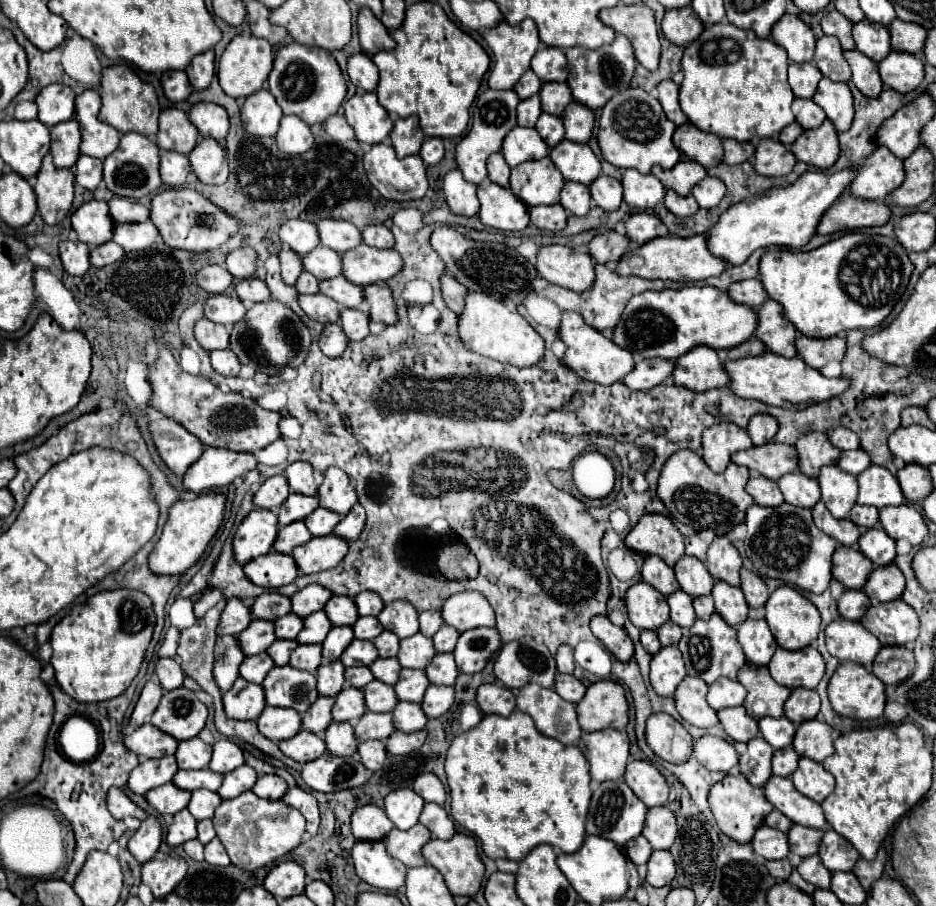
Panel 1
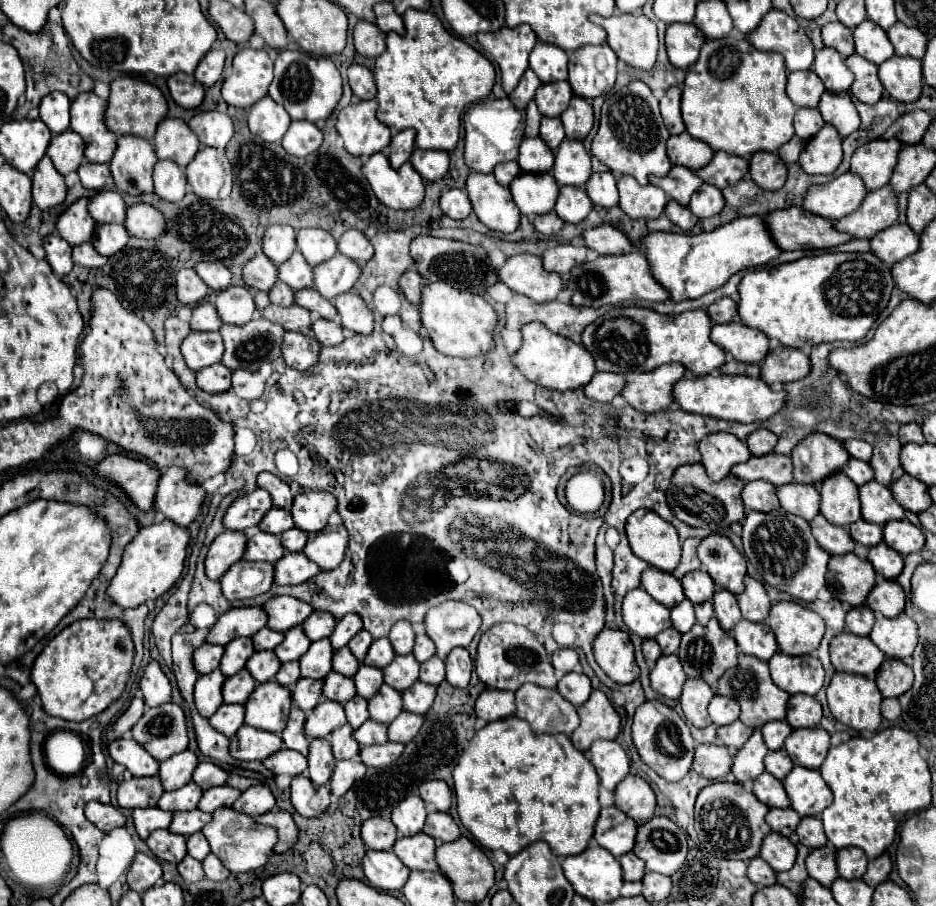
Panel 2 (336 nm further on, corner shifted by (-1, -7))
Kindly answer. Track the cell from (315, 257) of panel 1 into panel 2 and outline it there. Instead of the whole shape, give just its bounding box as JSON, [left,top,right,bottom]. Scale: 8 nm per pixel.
[277,252,313,290]

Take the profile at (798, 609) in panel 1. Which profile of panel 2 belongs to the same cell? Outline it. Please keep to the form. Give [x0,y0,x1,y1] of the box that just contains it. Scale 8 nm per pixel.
[769,600,823,654]

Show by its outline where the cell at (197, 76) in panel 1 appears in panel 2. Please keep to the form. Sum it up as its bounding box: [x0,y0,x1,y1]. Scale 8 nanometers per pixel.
[195,46,225,88]

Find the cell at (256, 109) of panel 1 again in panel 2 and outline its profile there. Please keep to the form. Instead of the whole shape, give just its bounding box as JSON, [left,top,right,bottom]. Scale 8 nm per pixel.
[249,96,291,142]

